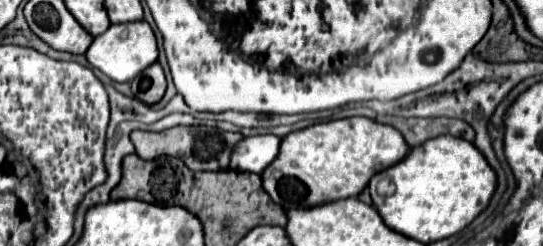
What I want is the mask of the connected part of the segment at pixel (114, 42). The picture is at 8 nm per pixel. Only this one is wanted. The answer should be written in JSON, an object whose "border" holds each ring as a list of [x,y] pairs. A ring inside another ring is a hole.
{"border":[[[146,20],[140,22],[128,22],[128,24],[112,24],[104,34],[96,36],[90,44],[86,58],[90,66],[104,72],[114,82],[132,82],[144,68],[156,62],[158,48],[156,48],[156,36]]]}

